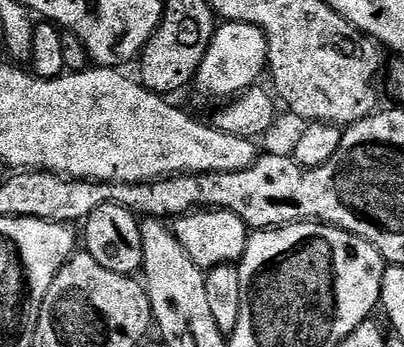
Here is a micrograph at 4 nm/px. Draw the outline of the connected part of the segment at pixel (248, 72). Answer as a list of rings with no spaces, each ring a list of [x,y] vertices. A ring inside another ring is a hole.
[[[229,20],[217,27],[212,41],[208,44],[206,54],[196,72],[195,87],[200,87],[208,96],[219,102],[239,96],[257,83],[260,75],[265,75],[268,67],[268,43],[266,34],[258,26]]]

